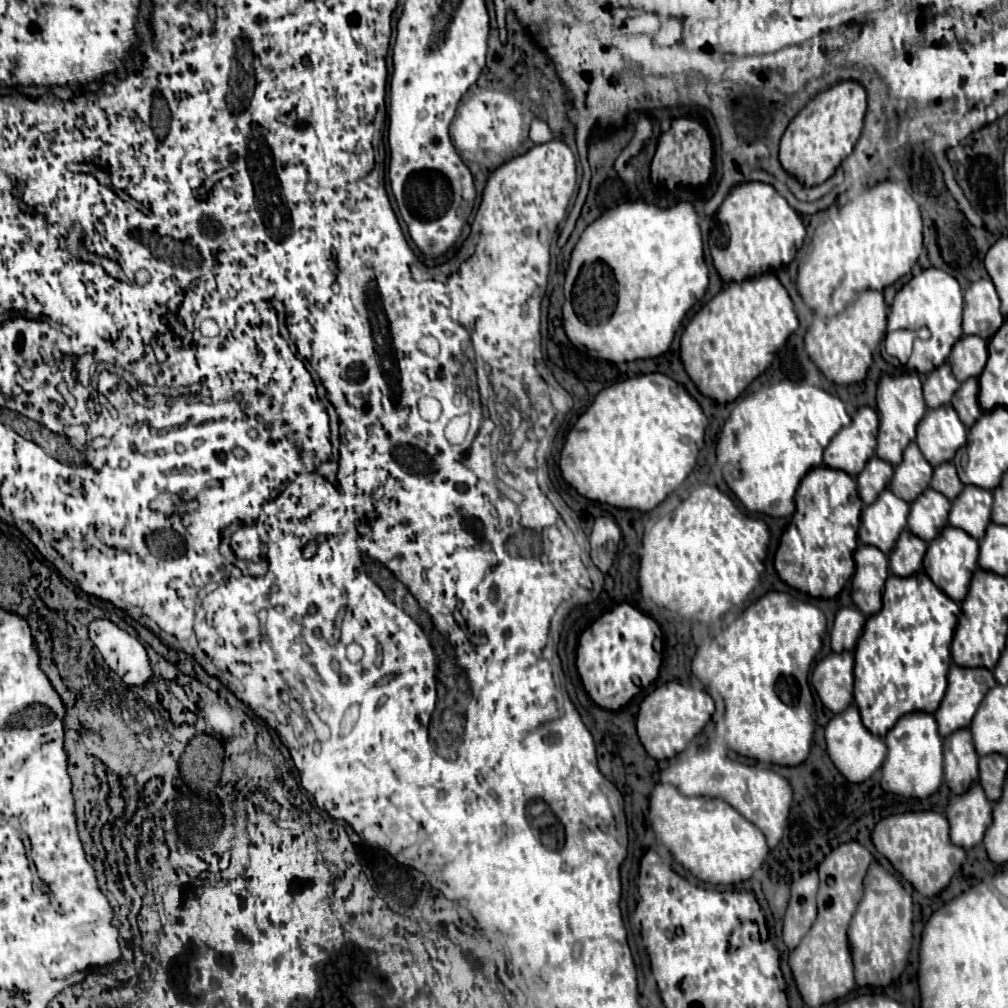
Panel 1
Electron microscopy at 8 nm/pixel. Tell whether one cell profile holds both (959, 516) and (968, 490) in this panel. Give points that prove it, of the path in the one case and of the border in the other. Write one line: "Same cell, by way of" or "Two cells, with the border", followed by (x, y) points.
Same cell, by way of (959, 503)

